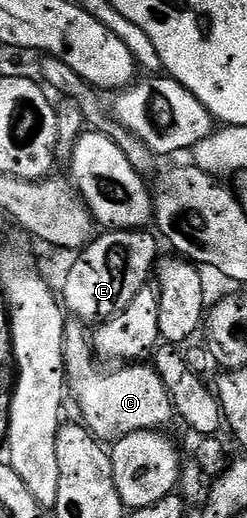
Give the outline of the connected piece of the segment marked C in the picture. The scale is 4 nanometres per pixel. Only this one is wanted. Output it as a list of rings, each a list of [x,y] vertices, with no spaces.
[[[73,318],[67,321],[64,338],[66,381],[71,397],[76,397],[78,402],[80,412],[83,416],[81,419],[85,427],[89,428],[90,432],[93,433],[95,439],[102,442],[113,442],[115,440],[121,440],[130,433],[164,428],[164,425],[170,420],[173,421],[174,415],[170,396],[154,368],[148,364],[126,364],[117,367],[120,369],[110,372],[101,370],[89,339],[87,336],[86,338],[84,336],[84,331],[86,330],[81,321]]]

